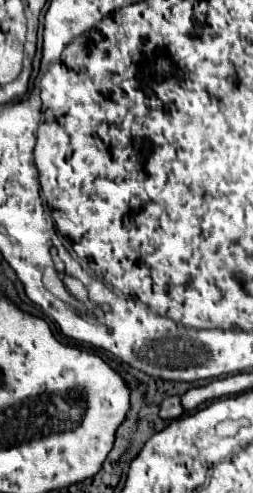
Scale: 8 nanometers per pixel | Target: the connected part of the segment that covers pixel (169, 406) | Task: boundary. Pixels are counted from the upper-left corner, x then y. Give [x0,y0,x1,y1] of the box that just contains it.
[159,396,185,420]

